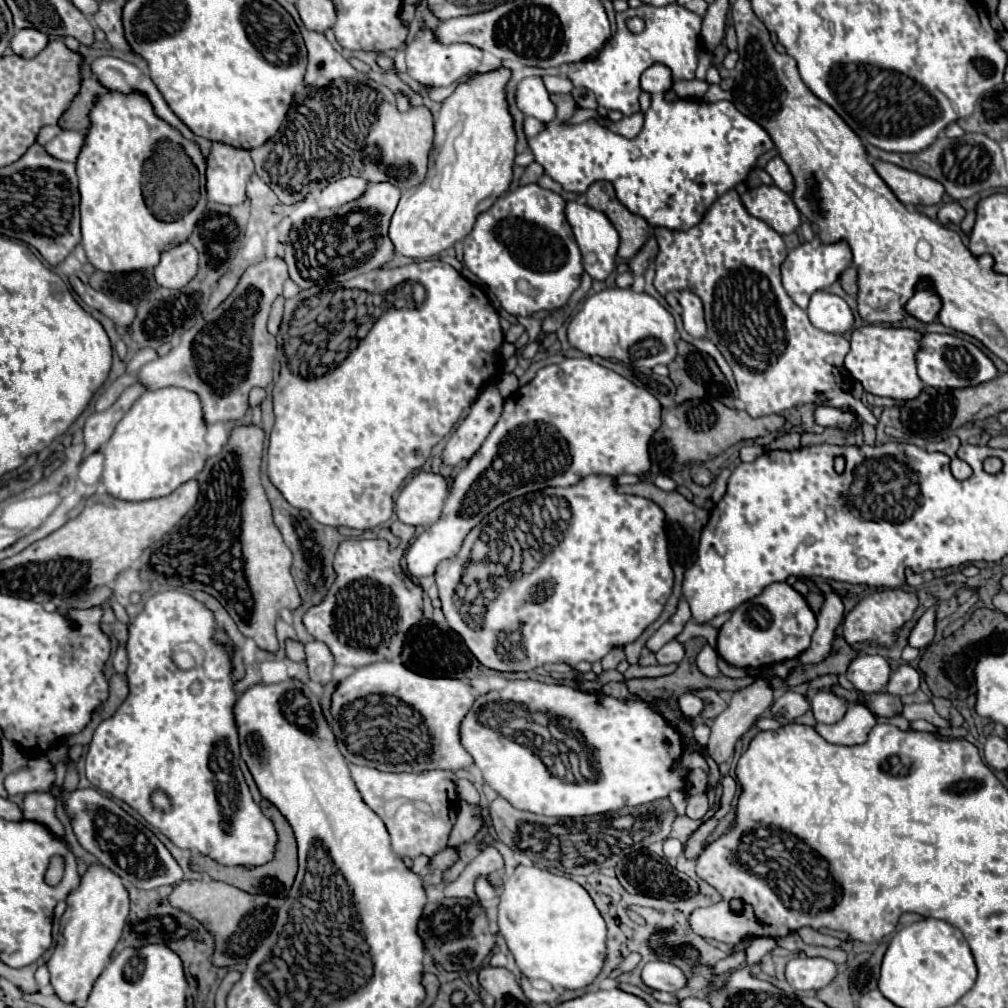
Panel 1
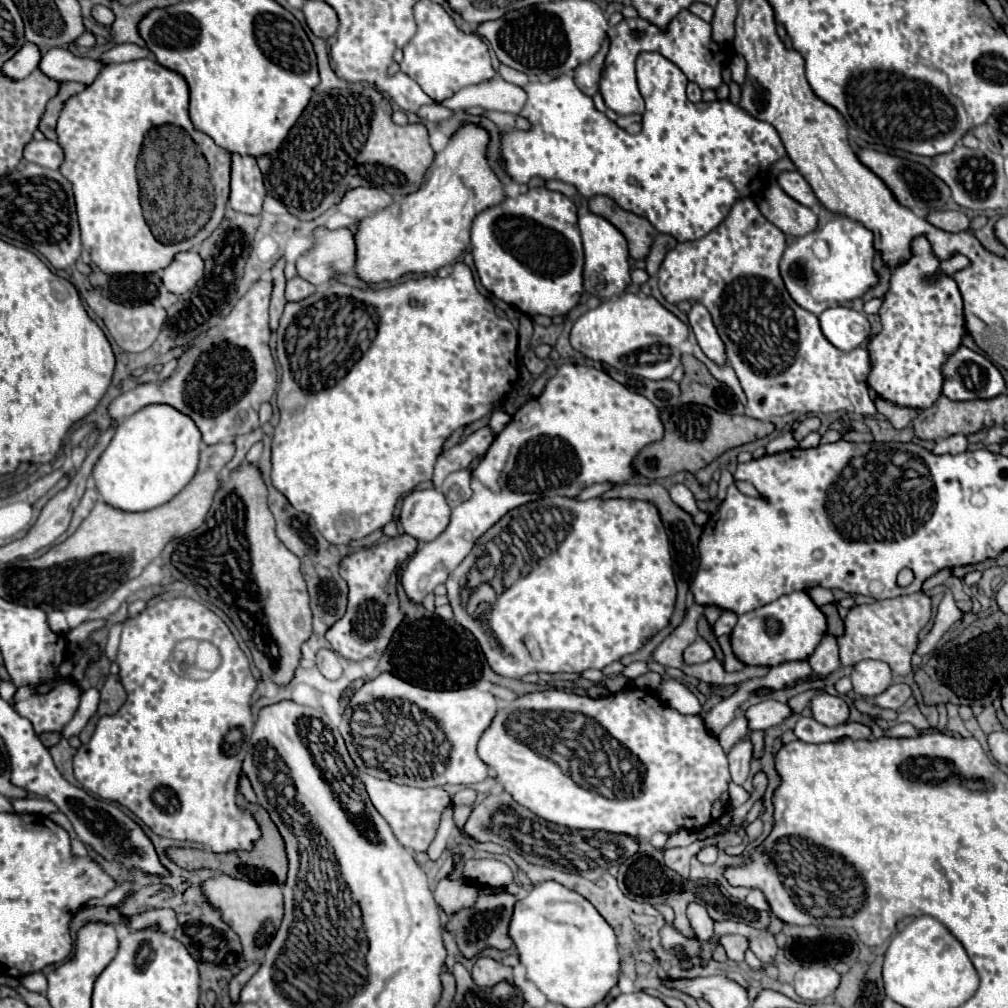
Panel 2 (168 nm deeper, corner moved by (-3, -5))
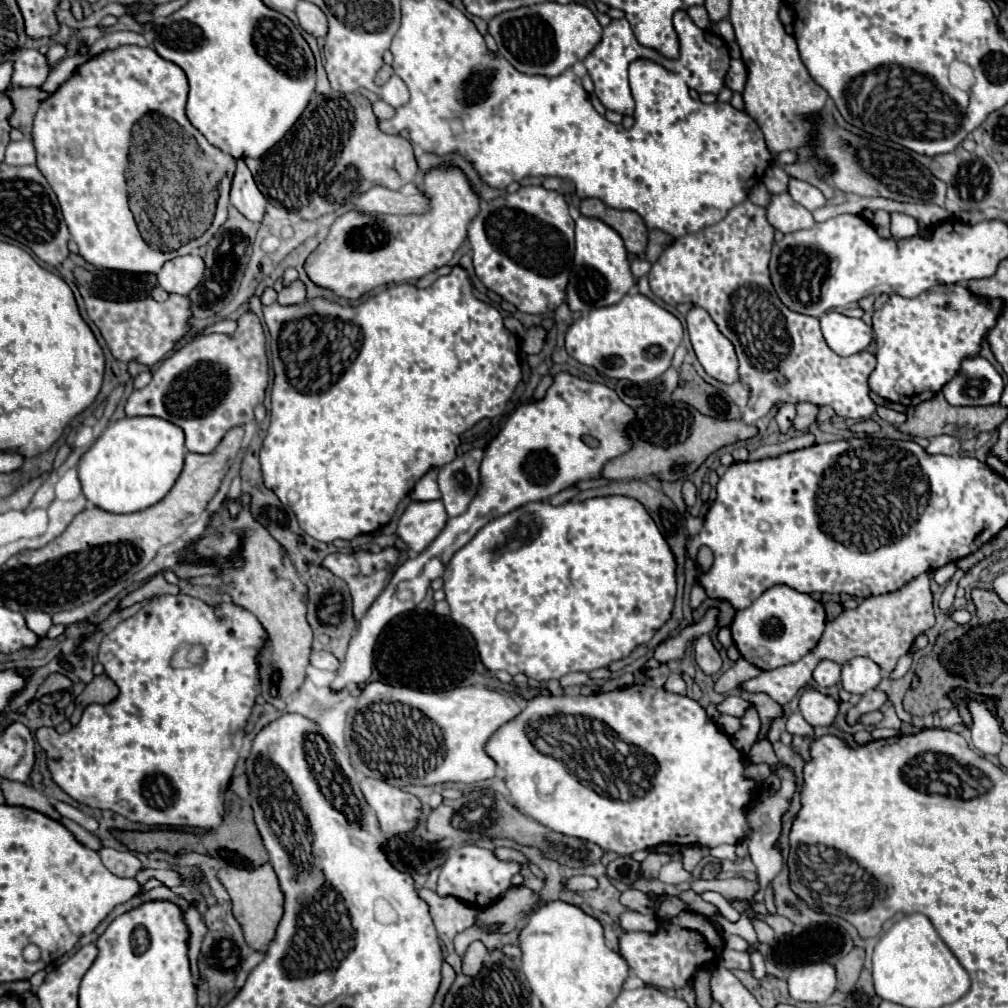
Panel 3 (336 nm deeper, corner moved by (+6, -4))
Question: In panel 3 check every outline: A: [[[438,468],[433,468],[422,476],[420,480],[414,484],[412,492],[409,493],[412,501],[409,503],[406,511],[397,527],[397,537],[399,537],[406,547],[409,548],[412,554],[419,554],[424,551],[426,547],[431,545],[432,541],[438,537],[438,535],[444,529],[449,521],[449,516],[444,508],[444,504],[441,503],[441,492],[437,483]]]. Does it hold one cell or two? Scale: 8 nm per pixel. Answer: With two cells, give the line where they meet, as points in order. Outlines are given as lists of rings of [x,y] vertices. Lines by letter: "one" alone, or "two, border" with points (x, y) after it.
A: two, border (412, 500), (426, 500), (440, 500)

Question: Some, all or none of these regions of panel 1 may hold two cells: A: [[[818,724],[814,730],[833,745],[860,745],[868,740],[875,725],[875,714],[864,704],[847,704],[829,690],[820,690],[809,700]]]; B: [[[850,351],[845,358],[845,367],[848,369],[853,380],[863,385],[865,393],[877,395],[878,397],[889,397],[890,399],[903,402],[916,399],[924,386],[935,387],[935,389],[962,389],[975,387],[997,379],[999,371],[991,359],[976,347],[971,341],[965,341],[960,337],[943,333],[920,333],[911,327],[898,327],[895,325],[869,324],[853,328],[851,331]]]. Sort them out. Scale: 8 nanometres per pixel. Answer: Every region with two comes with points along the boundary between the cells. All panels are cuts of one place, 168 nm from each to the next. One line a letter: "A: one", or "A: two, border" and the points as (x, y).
A: two, border (848, 705), (843, 716), (836, 722), (818, 723)
B: two, border (923, 334), (915, 355), (915, 361), (916, 372), (925, 385)

